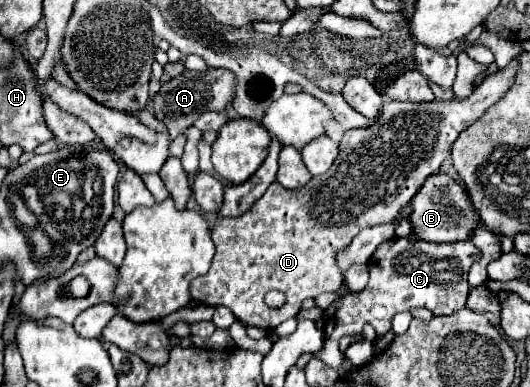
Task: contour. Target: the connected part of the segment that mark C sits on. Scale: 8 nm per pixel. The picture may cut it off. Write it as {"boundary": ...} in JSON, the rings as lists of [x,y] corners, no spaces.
{"boundary":[[[393,238],[383,242],[369,260],[369,284],[361,292],[335,300],[327,308],[327,314],[323,312],[325,346],[313,354],[314,358],[337,370],[343,362],[343,353],[339,349],[341,336],[355,334],[359,341],[364,340],[359,334],[365,324],[371,324],[377,330],[377,336],[383,336],[391,330],[391,318],[397,312],[413,308],[427,308],[435,316],[451,316],[453,312],[459,312],[463,304],[455,304],[455,296],[467,296],[467,272],[479,258],[479,250],[471,242],[433,244],[417,238]]]}

